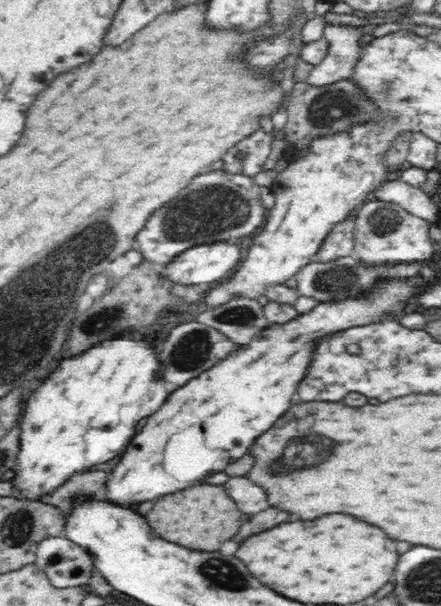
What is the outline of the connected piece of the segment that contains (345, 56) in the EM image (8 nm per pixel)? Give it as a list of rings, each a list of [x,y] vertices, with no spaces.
[[[326,23],[323,38],[327,43],[327,55],[307,78],[309,84],[329,84],[353,77],[354,68],[360,61],[365,28],[347,24]]]

